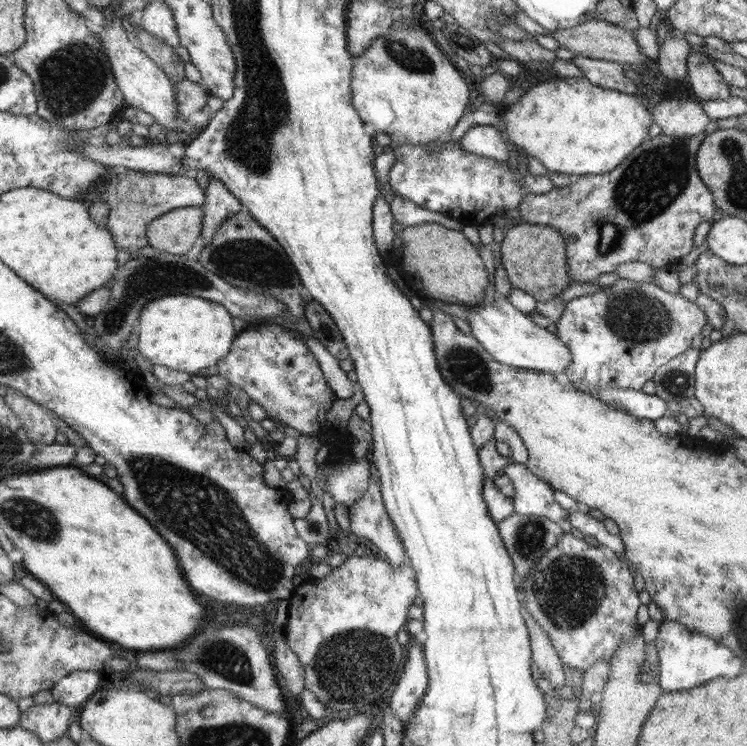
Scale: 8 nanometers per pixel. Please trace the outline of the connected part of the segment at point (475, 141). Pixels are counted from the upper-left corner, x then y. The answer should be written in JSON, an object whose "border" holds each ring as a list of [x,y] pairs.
{"border":[[[492,125],[469,128],[459,143],[467,152],[475,153],[476,156],[487,156],[499,162],[507,162],[510,151],[515,148],[507,137]]]}

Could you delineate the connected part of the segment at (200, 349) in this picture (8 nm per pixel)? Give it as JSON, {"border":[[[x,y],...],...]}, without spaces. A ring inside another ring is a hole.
{"border":[[[176,294],[148,303],[139,316],[138,350],[152,365],[198,374],[202,368],[215,369],[216,362],[234,346],[236,332],[231,311],[216,301]]]}

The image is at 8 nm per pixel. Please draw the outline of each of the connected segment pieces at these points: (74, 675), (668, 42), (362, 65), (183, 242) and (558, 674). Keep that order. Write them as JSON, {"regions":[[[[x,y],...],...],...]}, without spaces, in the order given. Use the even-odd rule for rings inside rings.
{"regions":[[[[74,671],[60,679],[52,688],[52,697],[59,704],[77,708],[90,699],[96,691],[103,688],[98,671]]],[[[670,27],[656,58],[660,72],[668,80],[684,80],[687,75],[687,58],[694,49],[684,38],[684,33]]],[[[413,28],[387,32],[371,44],[371,47],[356,56],[353,71],[353,104],[359,115],[368,124],[393,136],[398,143],[426,144],[439,140],[442,134],[450,132],[466,112],[470,102],[468,84],[462,74],[452,66],[450,58],[444,52],[438,52],[438,44],[430,34]]],[[[178,208],[152,220],[147,228],[148,246],[161,252],[186,255],[202,236],[202,226],[201,208]]],[[[530,615],[527,616],[527,624],[531,629],[532,652],[536,666],[542,670],[542,677],[551,683],[554,694],[554,690],[562,689],[566,685],[564,664],[548,634]]]]}

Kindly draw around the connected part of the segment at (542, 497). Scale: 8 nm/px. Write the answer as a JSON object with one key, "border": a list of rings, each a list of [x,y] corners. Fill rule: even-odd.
{"border":[[[516,462],[507,464],[504,474],[514,485],[513,509],[516,514],[542,516],[554,522],[562,518],[567,519],[570,512],[555,502],[555,491],[549,484],[532,474],[525,464]]]}

